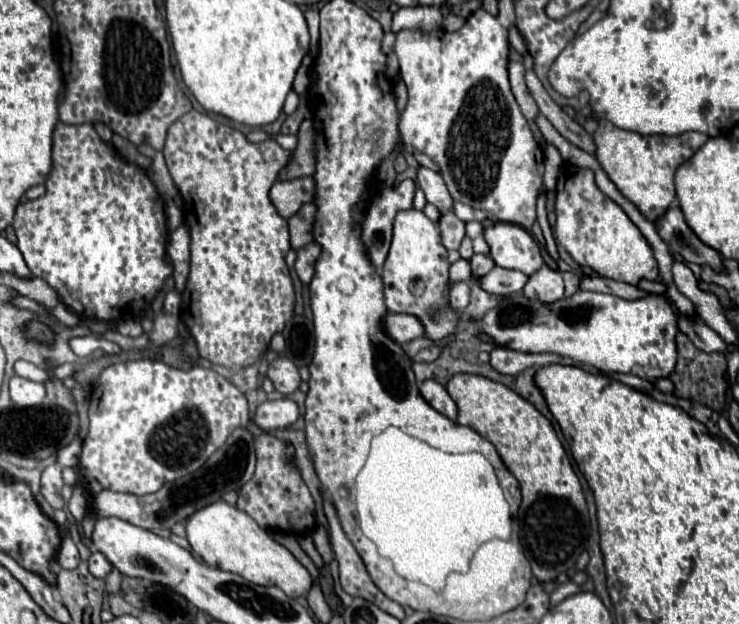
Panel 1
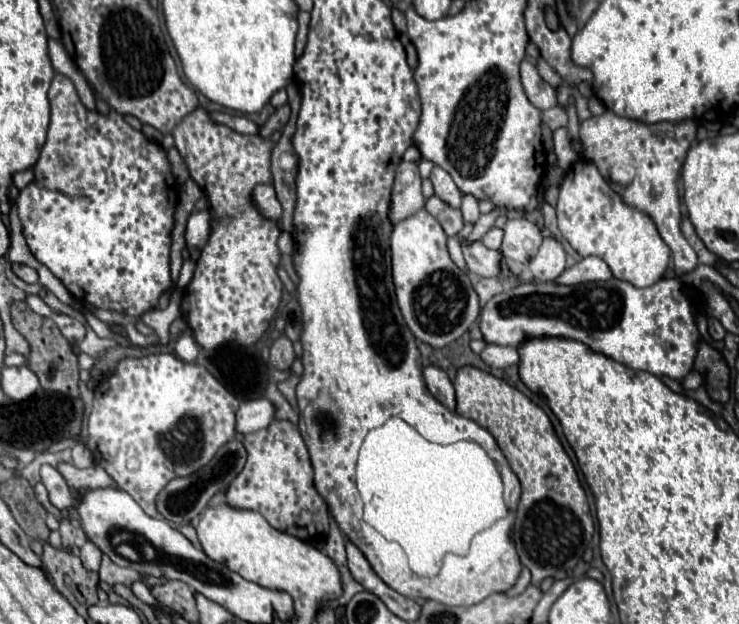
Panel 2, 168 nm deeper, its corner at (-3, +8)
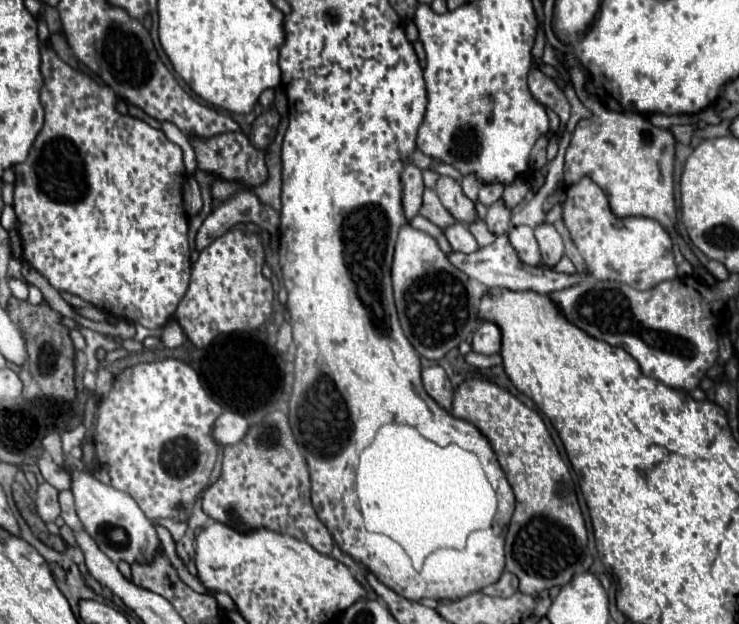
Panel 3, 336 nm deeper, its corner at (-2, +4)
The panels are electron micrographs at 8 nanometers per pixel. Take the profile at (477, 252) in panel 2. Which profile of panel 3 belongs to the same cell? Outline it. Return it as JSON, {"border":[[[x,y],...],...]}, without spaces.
{"border":[[[456,222],[456,224],[450,226],[450,228],[446,228],[444,234],[446,234],[448,242],[452,244],[452,248],[454,248],[456,252],[470,254],[470,252],[476,252],[476,250],[478,250],[476,238],[474,238],[474,236],[468,232],[468,228],[466,228],[464,224],[460,224],[460,222]]]}

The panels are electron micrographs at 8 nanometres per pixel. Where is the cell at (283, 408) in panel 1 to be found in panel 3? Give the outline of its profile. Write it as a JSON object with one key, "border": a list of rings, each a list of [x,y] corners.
{"border":[[[226,410],[214,424],[214,438],[218,444],[238,444],[242,436],[246,436],[246,428],[250,428],[248,420],[232,410]]]}

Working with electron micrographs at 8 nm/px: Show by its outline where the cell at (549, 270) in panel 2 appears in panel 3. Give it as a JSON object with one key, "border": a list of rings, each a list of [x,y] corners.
{"border":[[[542,224],[534,232],[536,232],[536,240],[540,244],[540,252],[542,252],[542,266],[554,268],[564,256],[564,244],[562,244],[560,234],[550,224]]]}

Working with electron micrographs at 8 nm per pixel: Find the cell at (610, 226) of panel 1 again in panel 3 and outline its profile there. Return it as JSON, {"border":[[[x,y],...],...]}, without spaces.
{"border":[[[588,176],[566,188],[562,220],[574,246],[596,280],[618,280],[630,284],[632,288],[648,290],[664,280],[676,278],[672,240],[668,232],[652,218],[614,216],[606,194]]]}

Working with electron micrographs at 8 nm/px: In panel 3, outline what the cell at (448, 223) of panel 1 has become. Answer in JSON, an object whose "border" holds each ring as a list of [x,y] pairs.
{"border":[[[432,188],[424,190],[424,204],[420,208],[420,216],[428,218],[430,222],[434,222],[442,230],[456,224],[454,216],[450,216],[450,212],[446,212],[446,208],[442,206],[442,202],[438,200],[438,196],[436,196],[436,192]]]}

